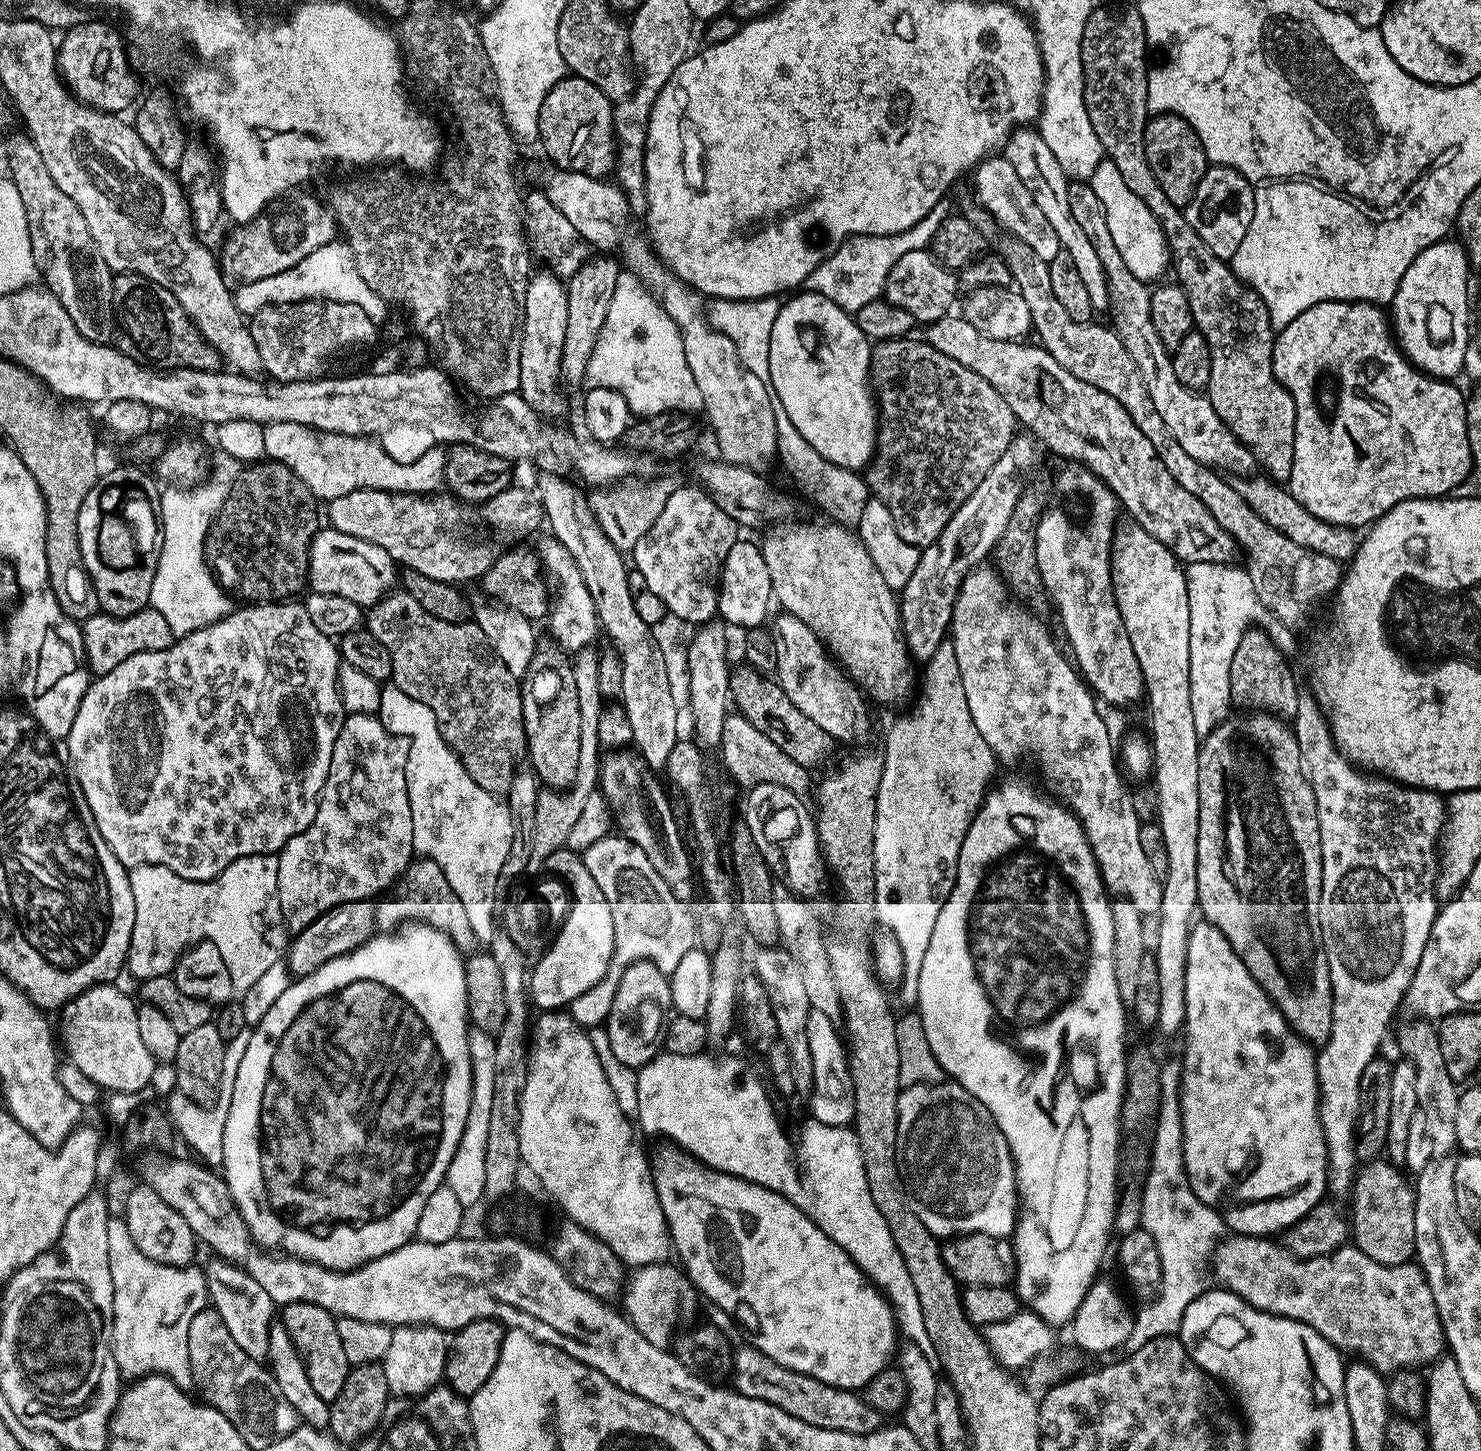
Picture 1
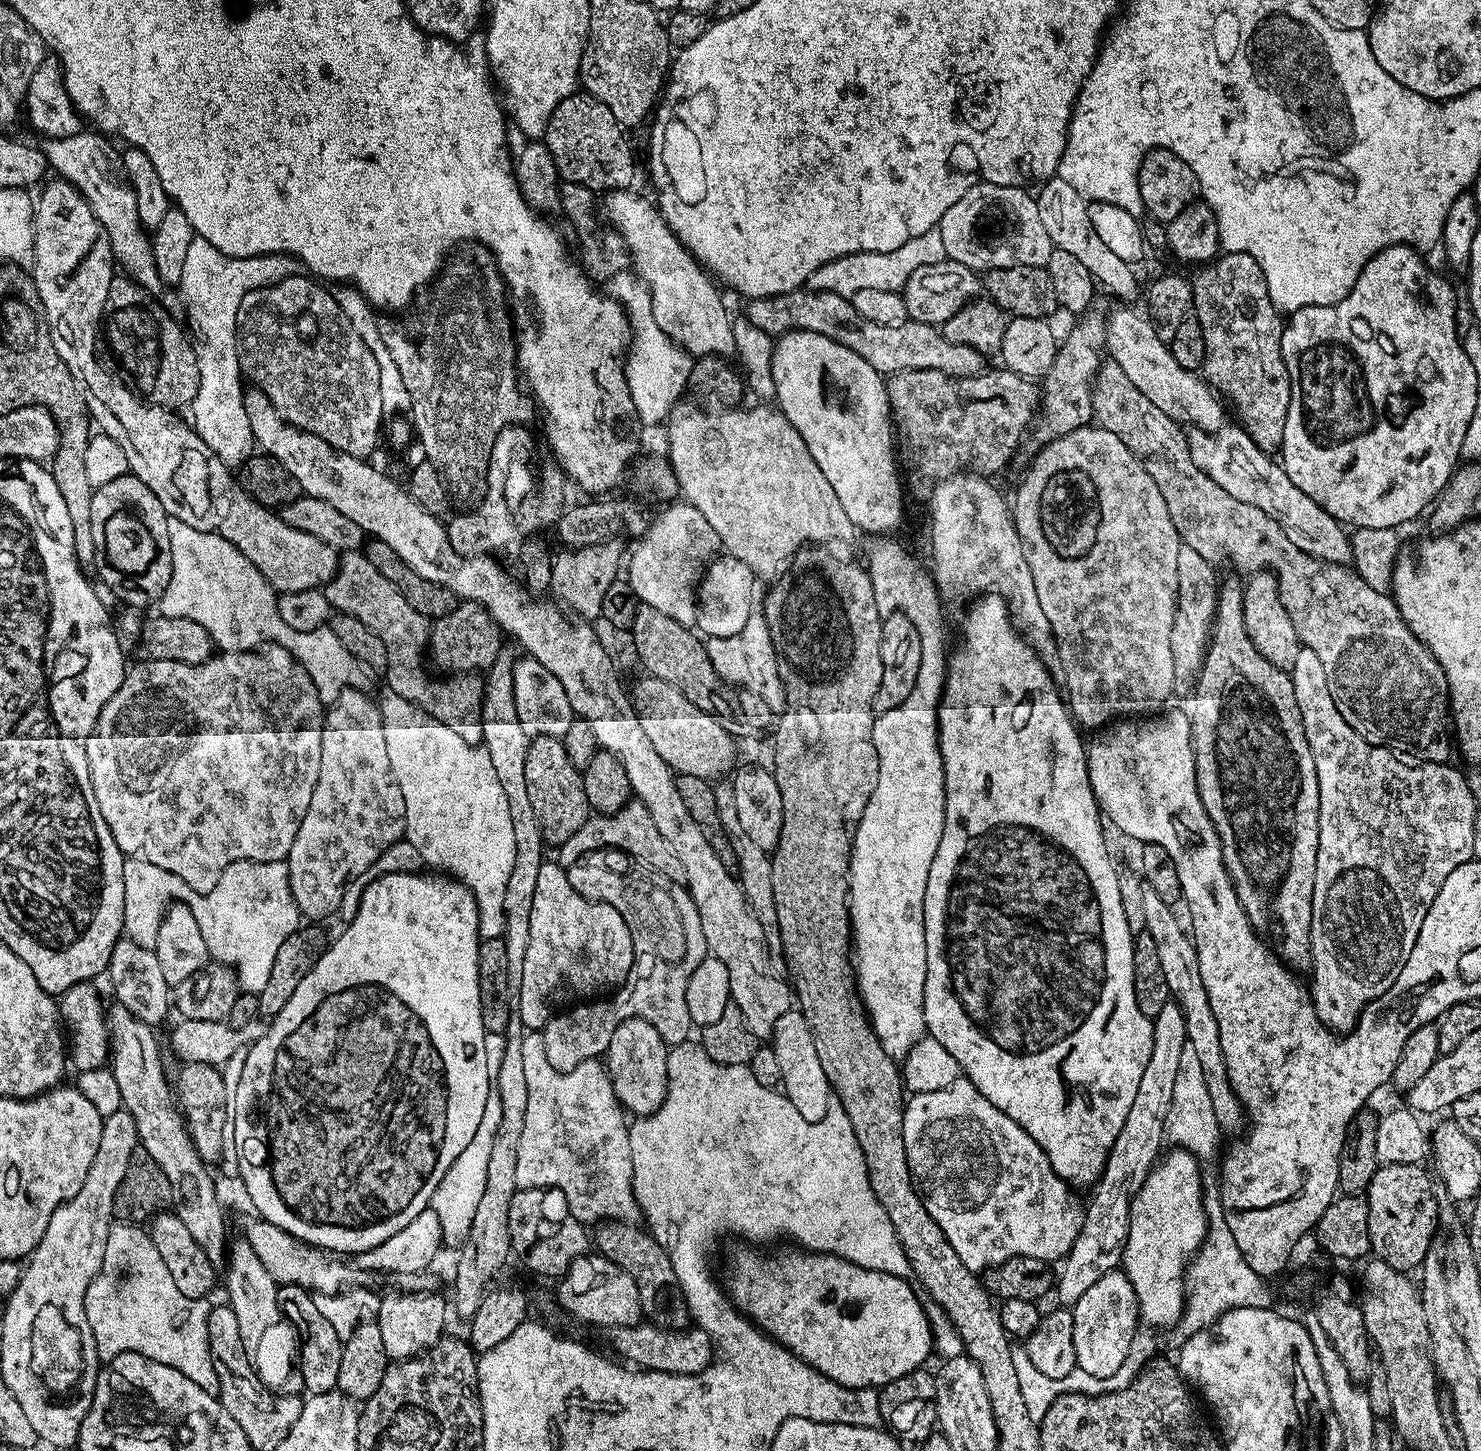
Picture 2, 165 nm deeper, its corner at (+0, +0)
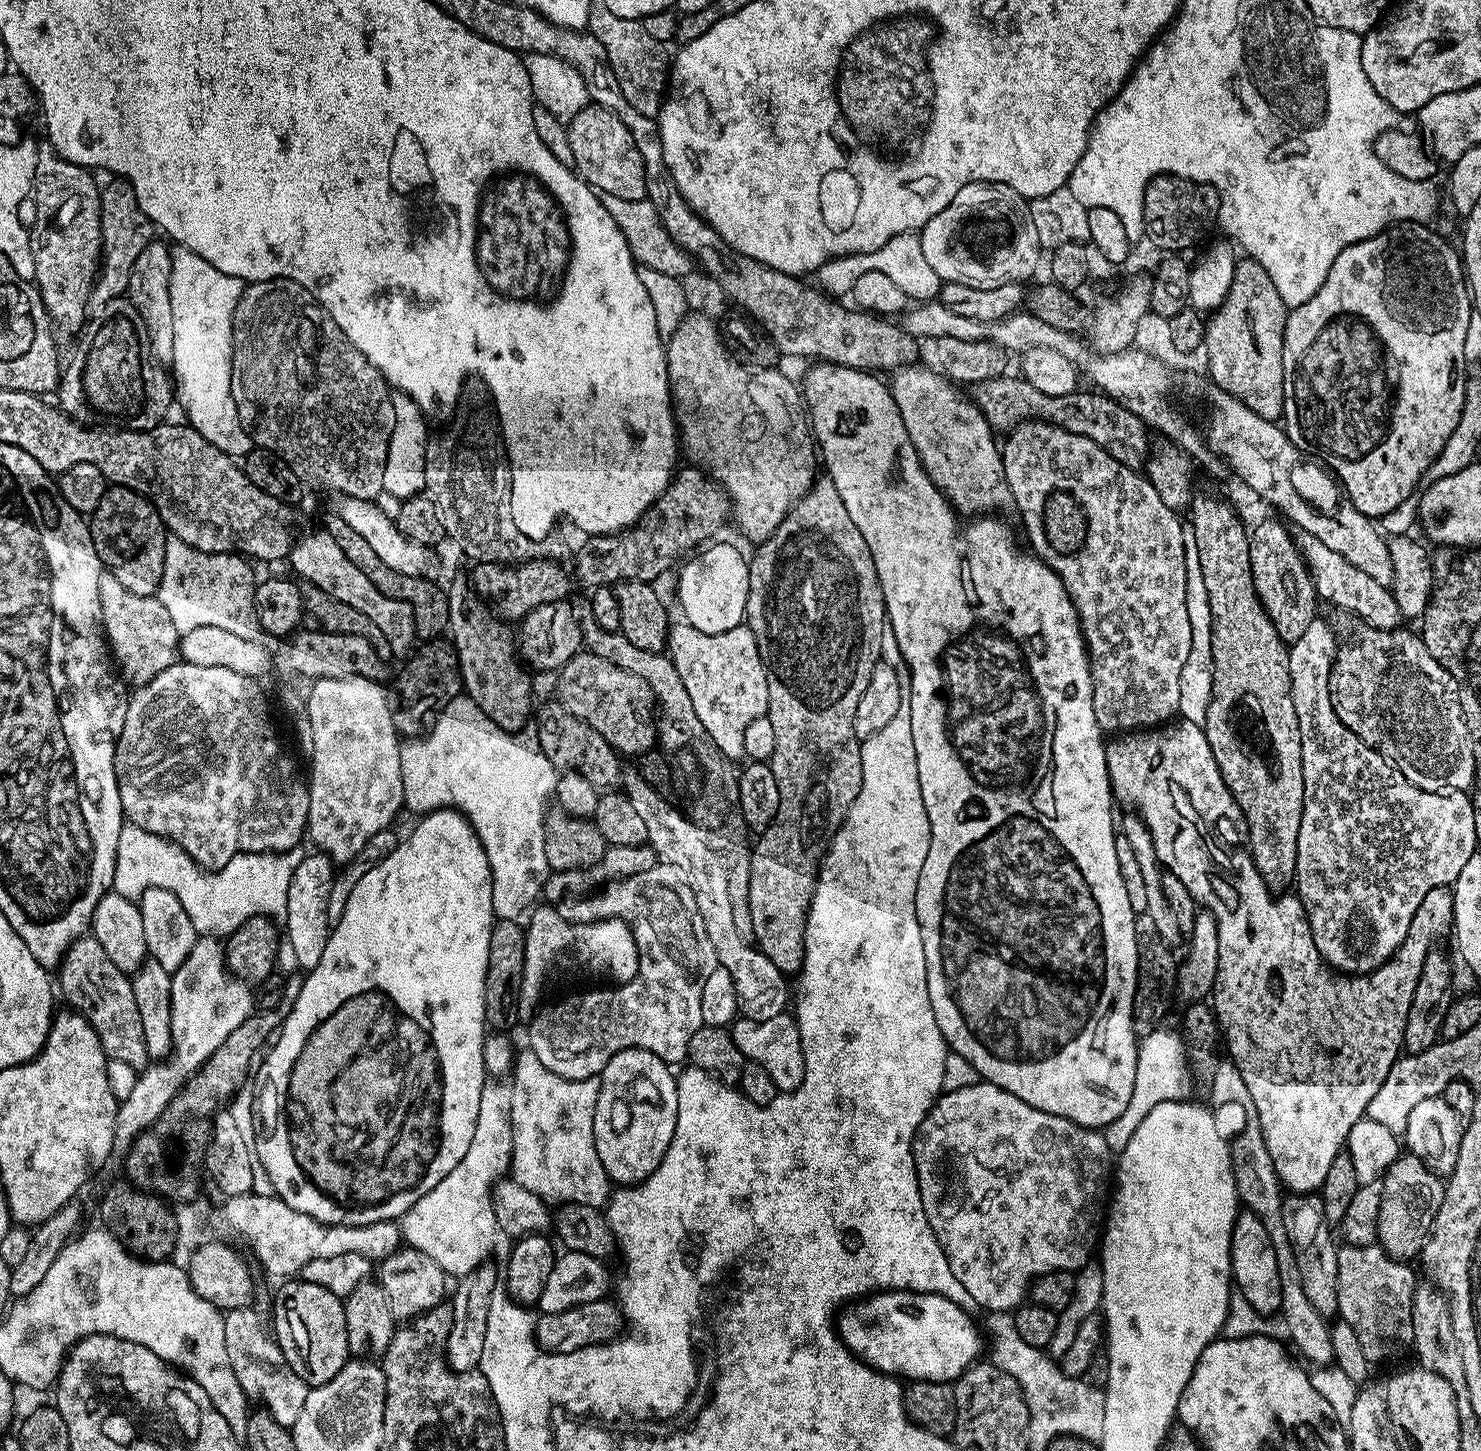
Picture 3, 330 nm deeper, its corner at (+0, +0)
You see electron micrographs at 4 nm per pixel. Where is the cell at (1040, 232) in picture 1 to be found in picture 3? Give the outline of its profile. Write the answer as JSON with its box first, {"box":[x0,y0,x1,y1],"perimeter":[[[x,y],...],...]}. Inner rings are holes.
{"box":[919,183,1042,294],"perimeter":[[[1003,183],[963,184],[946,207],[929,224],[924,225],[919,237],[922,254],[926,254],[926,262],[930,262],[934,274],[938,274],[941,282],[961,283],[962,286],[973,287],[989,294],[1007,284],[1019,285],[1022,280],[1030,279],[1035,274],[1042,255],[1038,230],[1034,230],[1029,205],[1024,197]]]}

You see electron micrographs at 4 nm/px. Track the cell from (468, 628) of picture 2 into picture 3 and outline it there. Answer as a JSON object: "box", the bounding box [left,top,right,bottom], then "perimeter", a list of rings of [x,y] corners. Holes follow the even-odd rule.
{"box":[390,642,462,737],"perimeter":[[[444,642],[425,643],[420,653],[417,651],[409,655],[403,661],[404,669],[397,674],[396,681],[393,682],[392,688],[390,687],[391,695],[394,697],[392,721],[401,737],[419,737],[426,728],[423,720],[427,721],[433,714],[446,707],[453,698],[461,695],[462,681],[456,653],[447,643],[444,643],[445,645],[440,643]]]}

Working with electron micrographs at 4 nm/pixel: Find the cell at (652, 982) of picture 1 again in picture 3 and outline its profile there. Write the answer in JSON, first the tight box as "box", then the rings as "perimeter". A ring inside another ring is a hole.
{"box":[594,1048,678,1185],"perimeter":[[[627,1048],[606,1062],[598,1079],[600,1089],[598,1102],[594,1106],[594,1146],[598,1150],[598,1158],[602,1158],[602,1166],[613,1185],[638,1185],[647,1176],[654,1174],[654,1170],[658,1170],[674,1138],[674,1126],[678,1118],[676,1076],[670,1065],[658,1058],[658,1054],[650,1054],[650,1050],[641,1048]]]}

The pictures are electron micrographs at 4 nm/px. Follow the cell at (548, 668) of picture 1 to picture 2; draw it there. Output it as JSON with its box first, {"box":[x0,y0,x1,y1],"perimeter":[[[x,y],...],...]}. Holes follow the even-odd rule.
{"box":[526,736,590,846],"perimeter":[[[538,736],[529,743],[526,791],[530,794],[530,807],[534,810],[534,818],[538,818],[545,845],[558,846],[566,842],[566,838],[572,837],[588,821],[590,809],[581,769],[570,762],[564,741],[559,736]]]}

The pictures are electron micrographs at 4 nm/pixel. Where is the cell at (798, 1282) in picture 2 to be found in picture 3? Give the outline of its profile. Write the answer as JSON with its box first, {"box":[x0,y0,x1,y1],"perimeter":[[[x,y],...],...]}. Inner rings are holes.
{"box":[838,1292,982,1382],"perimeter":[[[877,1292],[869,1295],[867,1298],[861,1299],[859,1302],[853,1303],[851,1306],[845,1307],[838,1316],[838,1335],[840,1341],[848,1347],[849,1352],[858,1360],[864,1361],[878,1372],[885,1373],[889,1376],[905,1378],[909,1381],[913,1380],[943,1380],[945,1382],[955,1382],[968,1367],[977,1363],[981,1359],[980,1356],[980,1336],[982,1340],[982,1332],[976,1329],[974,1321],[968,1317],[968,1312],[964,1308],[959,1308],[955,1304],[953,1297],[948,1294],[938,1292]]]}

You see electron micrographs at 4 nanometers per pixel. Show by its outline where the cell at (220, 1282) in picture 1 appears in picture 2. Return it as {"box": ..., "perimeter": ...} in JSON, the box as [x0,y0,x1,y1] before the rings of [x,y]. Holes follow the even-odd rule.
{"box":[105,1002,230,1267],"perimeter":[[[117,1002],[107,1007],[105,1015],[111,1038],[110,1067],[122,1093],[125,1111],[134,1118],[139,1145],[165,1171],[170,1181],[172,1211],[193,1235],[198,1246],[202,1246],[211,1264],[223,1267],[227,1263],[230,1244],[224,1214],[209,1174],[211,1171],[193,1144],[174,1090],[172,1092],[166,1078],[155,1029],[138,1020]]]}

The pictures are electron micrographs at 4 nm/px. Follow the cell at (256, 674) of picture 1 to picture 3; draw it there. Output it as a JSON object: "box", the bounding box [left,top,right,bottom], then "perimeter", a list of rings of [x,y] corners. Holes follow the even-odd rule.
{"box":[114,662,310,870],"perimeter":[[[177,662],[171,664],[158,678],[149,684],[139,685],[129,695],[126,722],[122,722],[122,734],[116,739],[114,770],[118,782],[118,794],[122,798],[122,810],[127,823],[138,826],[150,834],[158,834],[163,840],[172,840],[180,851],[205,870],[224,868],[230,858],[240,852],[288,852],[297,847],[306,836],[310,794],[308,780],[296,773],[296,764],[288,756],[280,756],[280,740],[272,725],[272,716],[264,705],[264,696],[255,679],[226,670],[222,666],[194,666]]]}

